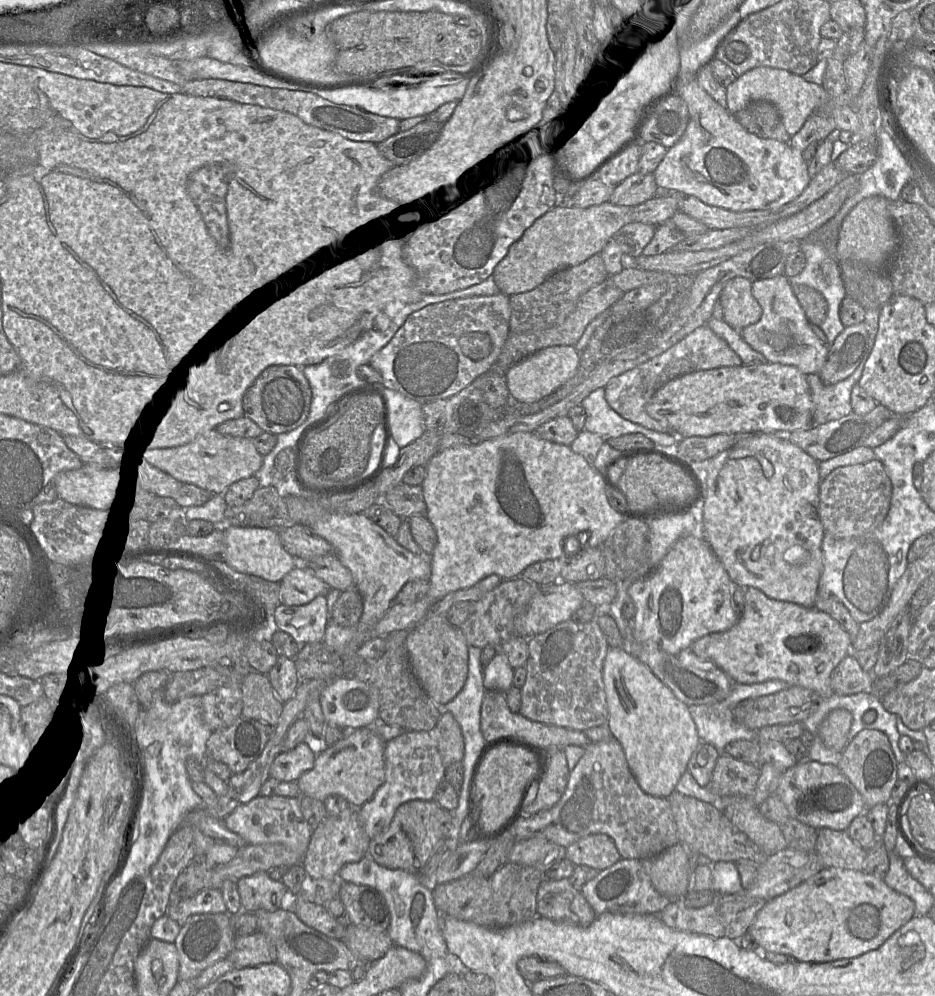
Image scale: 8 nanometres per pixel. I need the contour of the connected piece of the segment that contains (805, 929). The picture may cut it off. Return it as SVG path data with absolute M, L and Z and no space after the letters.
M826 867L764 905L748 928L758 947L787 955L793 962L824 963L860 956L879 948L893 933L916 915L915 903L888 887L883 879L864 870Z

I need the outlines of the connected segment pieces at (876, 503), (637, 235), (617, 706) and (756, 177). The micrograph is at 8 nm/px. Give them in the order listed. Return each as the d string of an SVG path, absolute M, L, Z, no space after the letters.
M873 459L869 462L843 466L834 469L819 485L818 514L824 534L838 539L852 539L865 536L874 531L886 518L892 497L892 484L883 464Z
M632 222L619 229L611 240L620 246L624 254L638 257L654 237L655 231L656 226L652 224Z
M609 647L603 663L602 677L608 707L607 726L613 738L621 744L631 773L643 792L653 797L667 798L675 791L700 742L689 706L680 701L647 665L620 647Z
M679 76L671 96L679 95L687 104L689 122L682 138L667 152L653 176L658 187L698 198L703 203L734 212L776 210L795 200L809 185L811 176L802 152L789 144L765 139L748 132L727 108L717 103L696 81L695 76Z

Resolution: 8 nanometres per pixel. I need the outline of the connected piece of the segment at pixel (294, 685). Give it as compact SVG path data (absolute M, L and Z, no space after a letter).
M279 656L267 676L275 694L283 703L293 697L300 684L294 659L284 656Z

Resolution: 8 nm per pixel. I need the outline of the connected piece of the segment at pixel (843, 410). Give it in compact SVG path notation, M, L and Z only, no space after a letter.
M859 363L849 377L833 385L825 385L819 374L806 375L814 405L813 425L838 420L852 412L851 390L860 379L863 366Z

